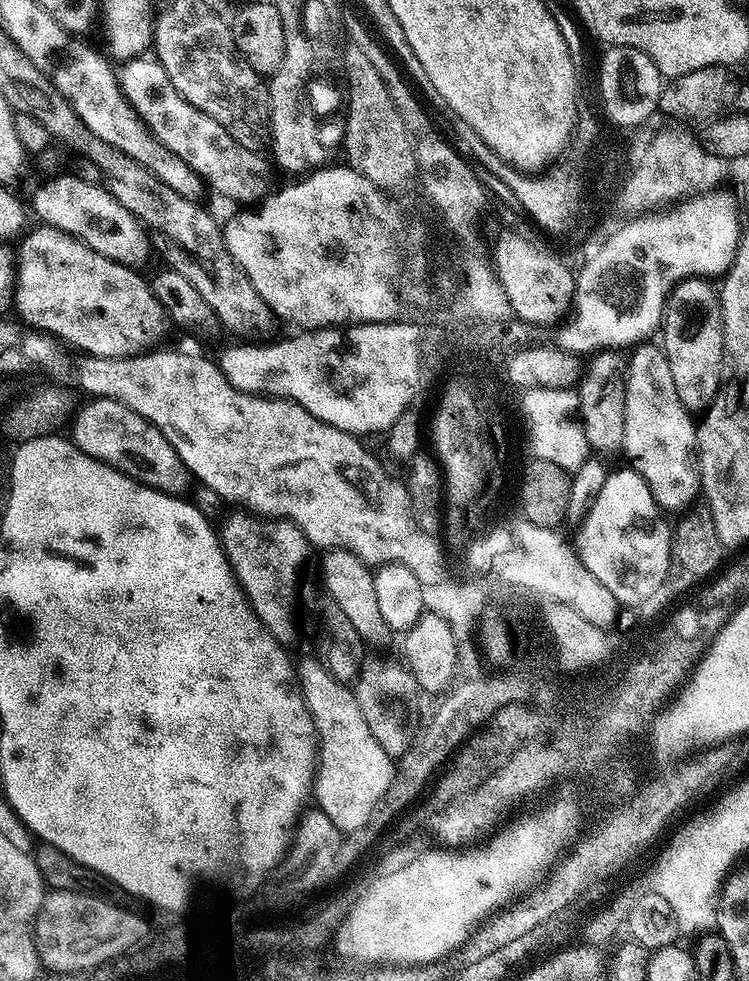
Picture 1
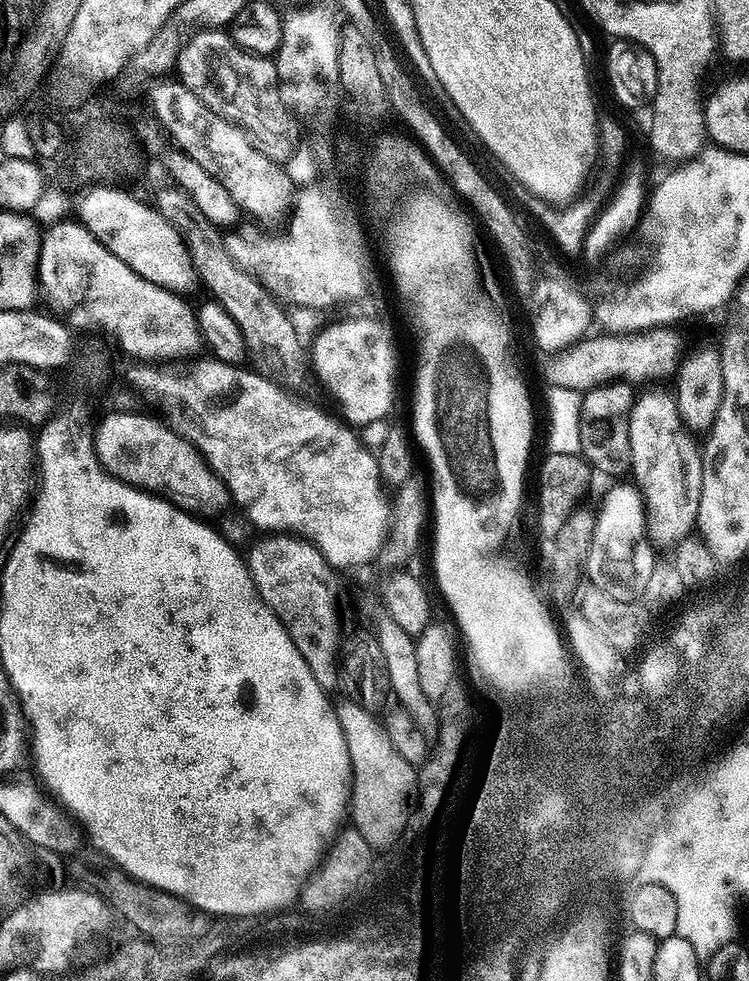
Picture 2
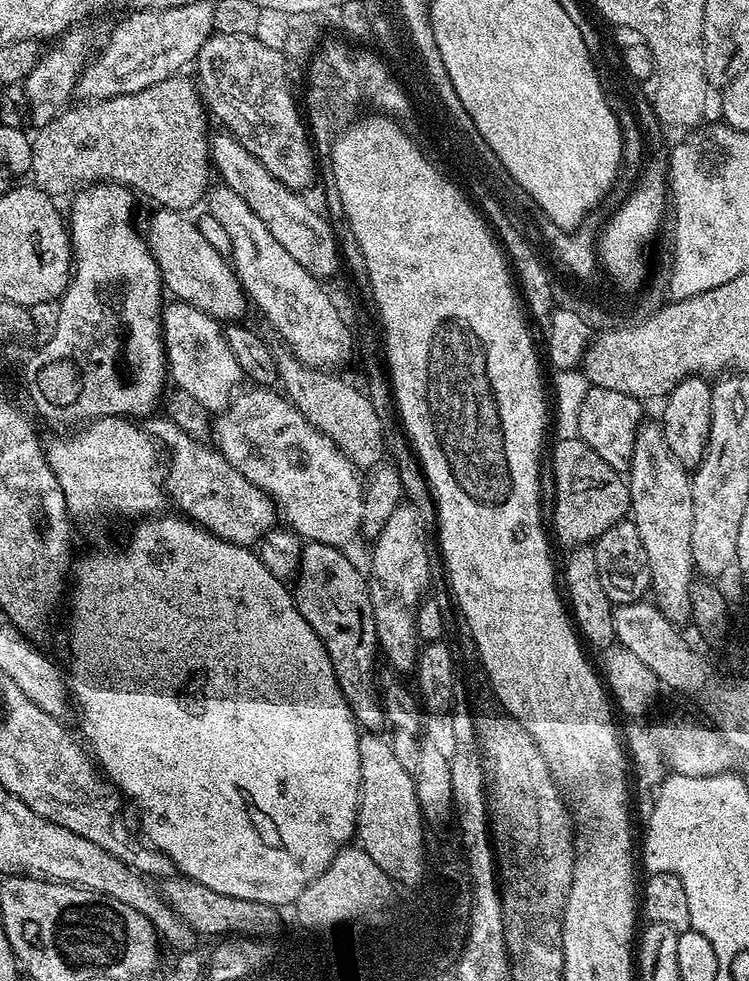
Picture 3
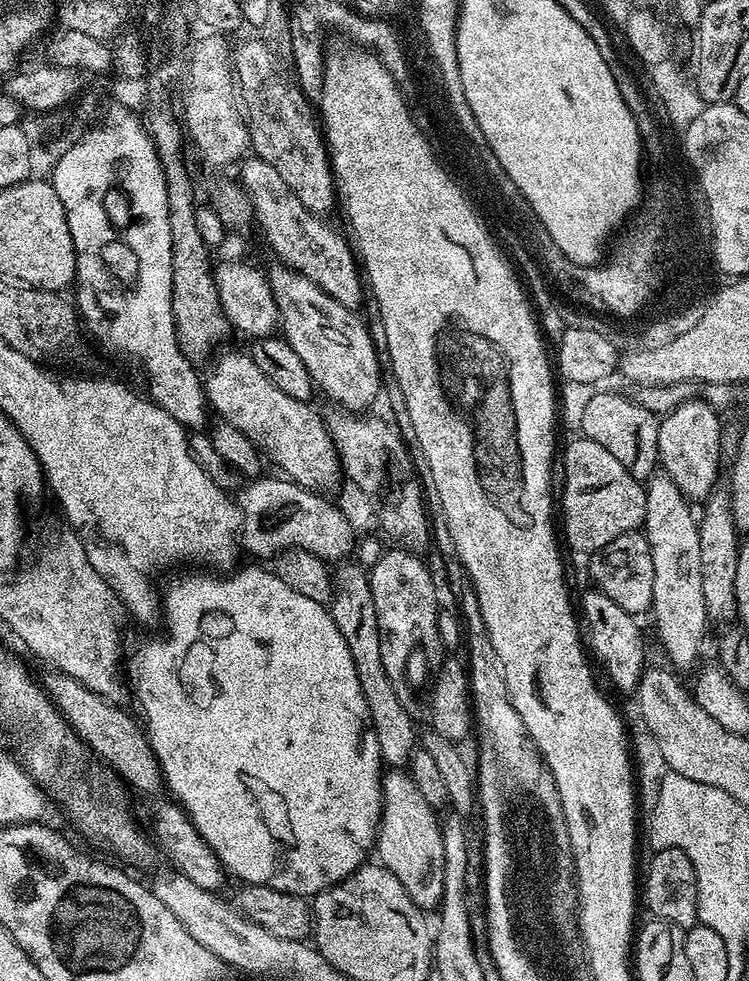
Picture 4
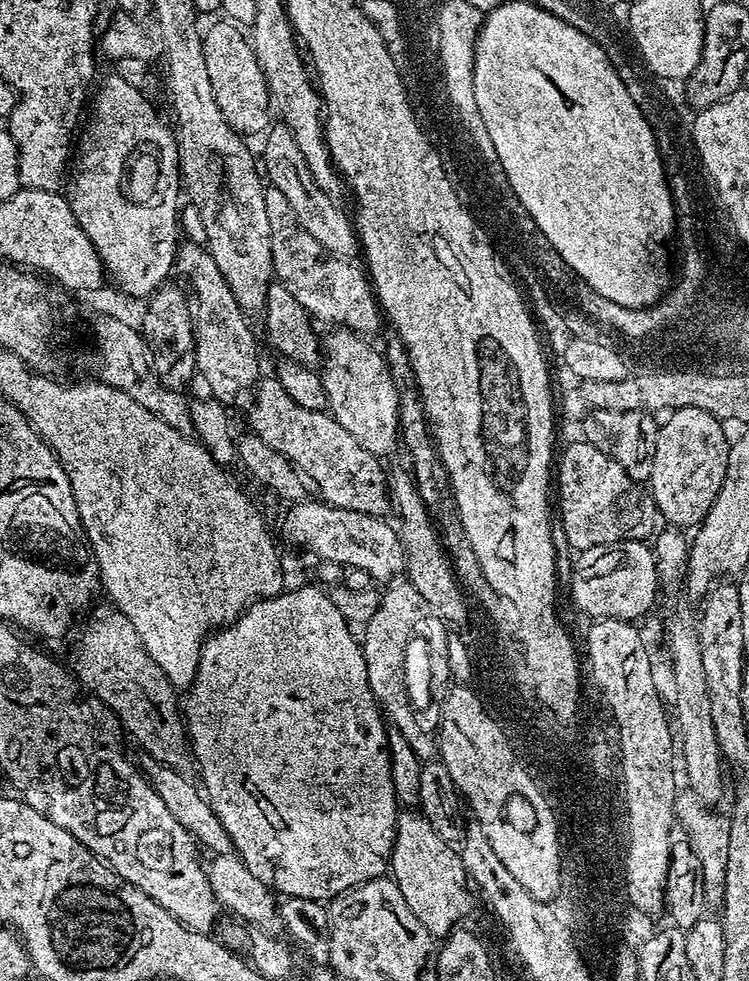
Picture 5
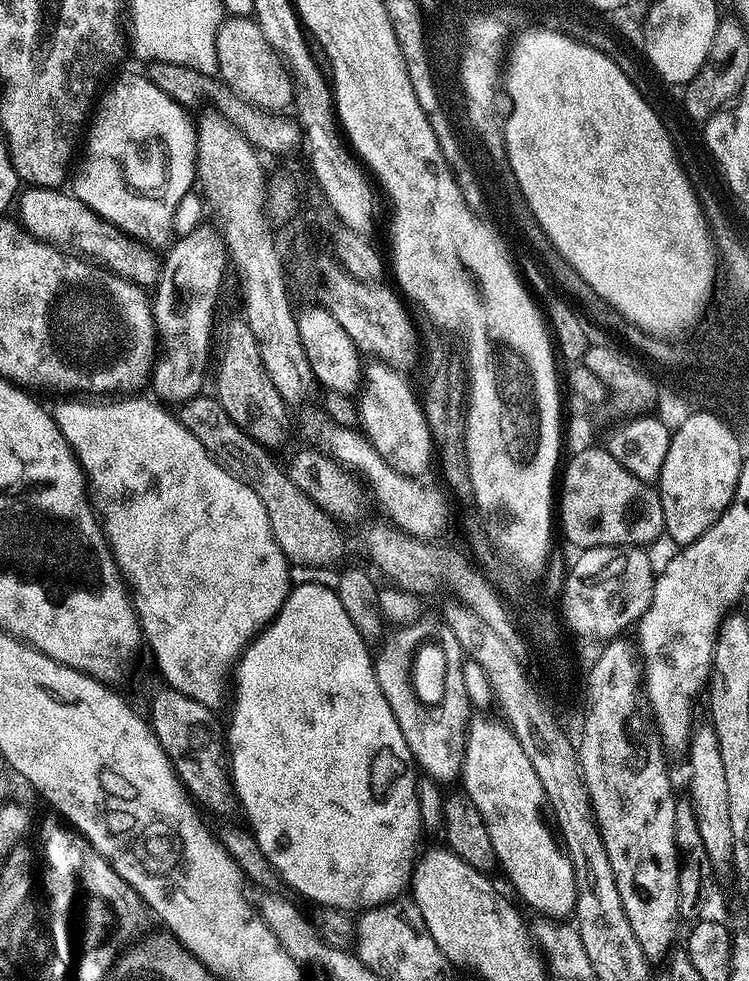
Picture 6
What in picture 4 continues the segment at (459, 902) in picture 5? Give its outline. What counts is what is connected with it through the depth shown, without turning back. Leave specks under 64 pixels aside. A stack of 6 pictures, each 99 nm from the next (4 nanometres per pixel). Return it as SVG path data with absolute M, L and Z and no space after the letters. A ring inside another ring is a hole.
M407 771L389 773L382 780L380 830L374 845L375 851L380 851L379 863L402 882L421 910L435 909L441 902L444 878L443 834L441 821L436 820L437 809L422 796L415 779L408 777Z

